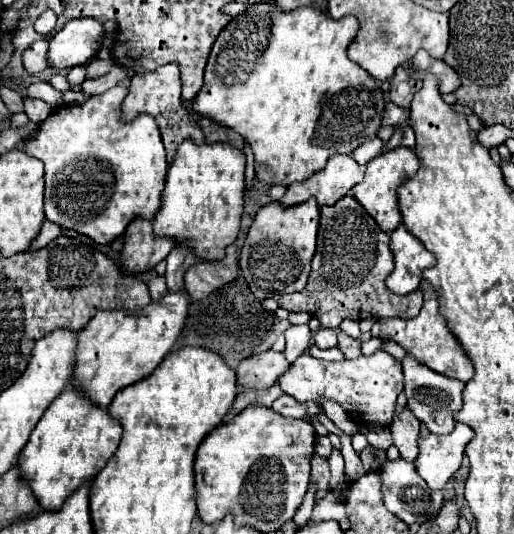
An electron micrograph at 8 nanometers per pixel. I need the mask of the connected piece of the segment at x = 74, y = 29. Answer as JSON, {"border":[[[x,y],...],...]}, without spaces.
{"border":[[[89,17],[71,19],[49,41],[49,63],[59,69],[83,65],[97,55],[103,37],[105,37],[103,21]]]}

